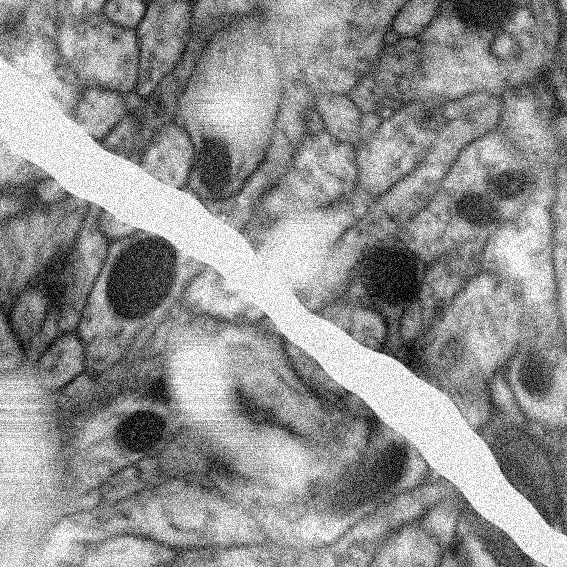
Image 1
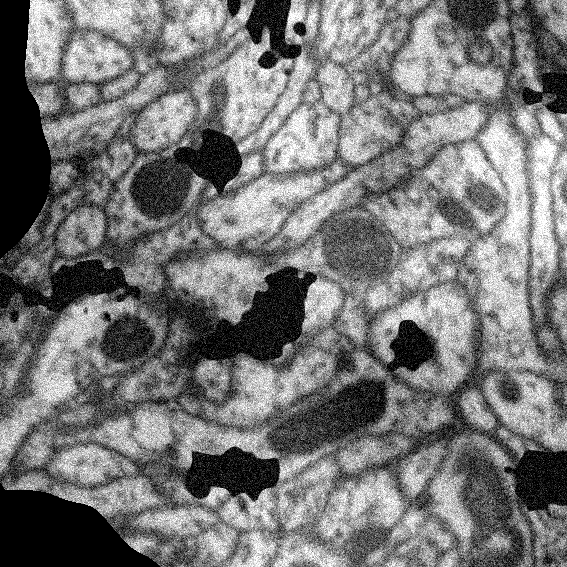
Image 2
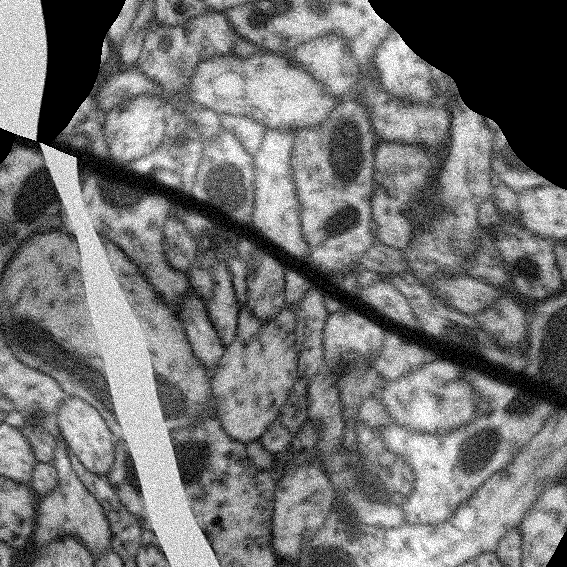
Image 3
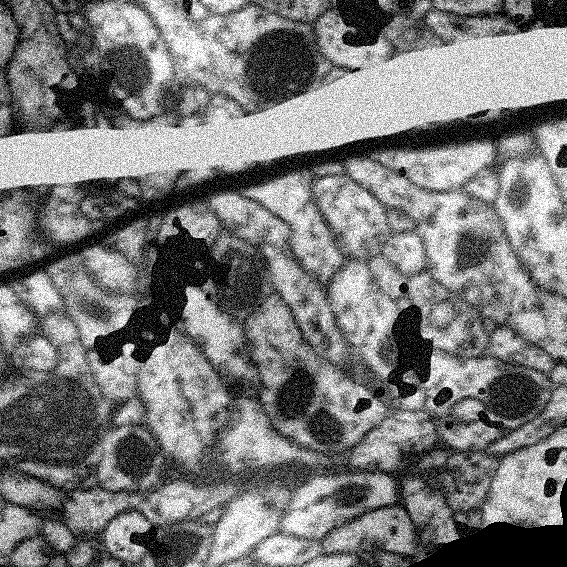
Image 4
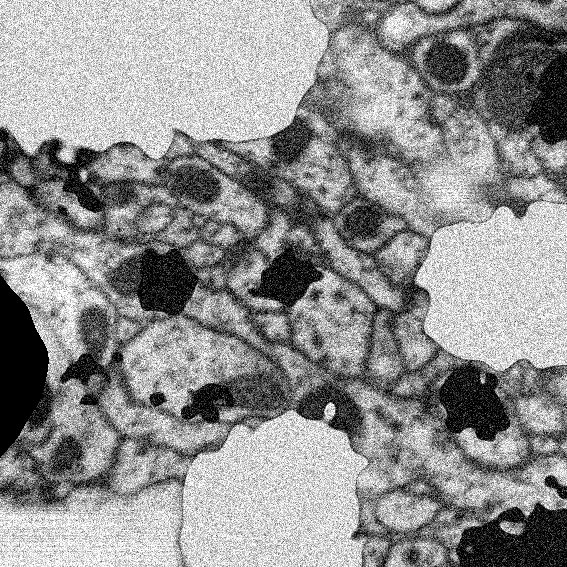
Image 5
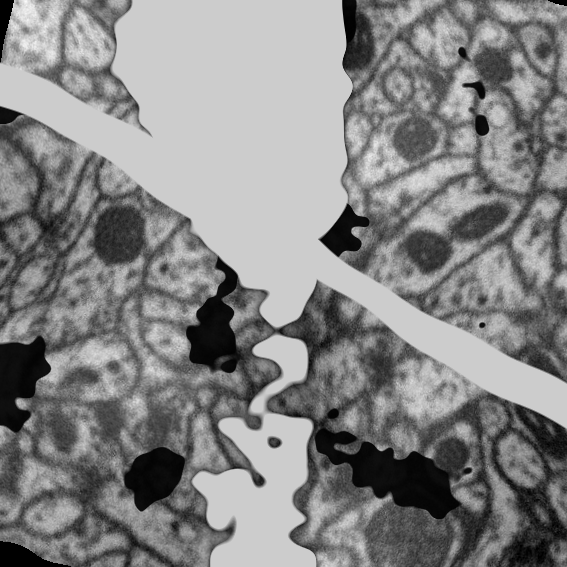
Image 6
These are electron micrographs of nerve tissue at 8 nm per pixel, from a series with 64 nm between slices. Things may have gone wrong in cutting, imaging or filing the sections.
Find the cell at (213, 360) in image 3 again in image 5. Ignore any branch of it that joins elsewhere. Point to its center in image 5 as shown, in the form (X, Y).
(276, 324)

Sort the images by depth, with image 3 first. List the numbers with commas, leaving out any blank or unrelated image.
3, 6, 5, 4, 1, 2

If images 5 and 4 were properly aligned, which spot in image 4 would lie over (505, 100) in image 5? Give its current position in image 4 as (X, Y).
(80, 407)

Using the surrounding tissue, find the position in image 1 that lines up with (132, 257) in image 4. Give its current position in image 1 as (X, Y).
(350, 420)

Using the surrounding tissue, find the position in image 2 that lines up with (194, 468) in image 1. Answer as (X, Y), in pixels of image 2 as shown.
(169, 391)

